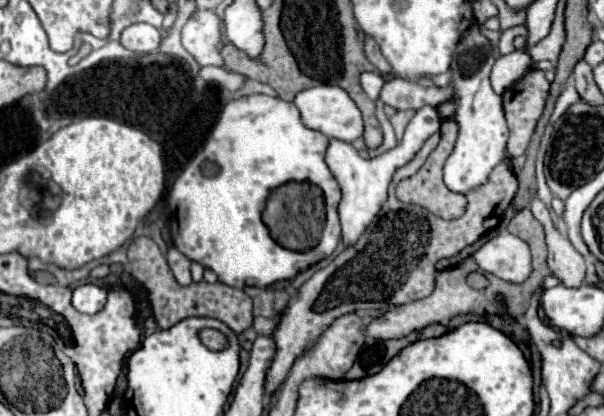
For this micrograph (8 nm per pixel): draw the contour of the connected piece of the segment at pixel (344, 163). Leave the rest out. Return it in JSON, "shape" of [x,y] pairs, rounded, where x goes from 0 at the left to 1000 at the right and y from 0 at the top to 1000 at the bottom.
{"shape":[[[704,255],[694,260],[684,279],[684,288],[677,293],[667,337],[644,365],[624,375],[624,380],[598,380],[594,365],[578,346],[578,341],[565,341],[565,337],[548,337],[545,356],[541,356],[541,375],[538,389],[548,409],[548,418],[555,423],[555,433],[561,438],[565,457],[568,457],[568,481],[561,486],[561,534],[565,534],[565,567],[568,567],[568,587],[581,591],[594,577],[594,567],[608,553],[608,543],[618,534],[618,524],[624,519],[624,510],[631,505],[634,486],[641,481],[641,452],[647,438],[647,423],[657,404],[671,399],[687,365],[697,356],[697,346],[720,317],[727,317],[730,288],[727,274],[717,255]]]}

